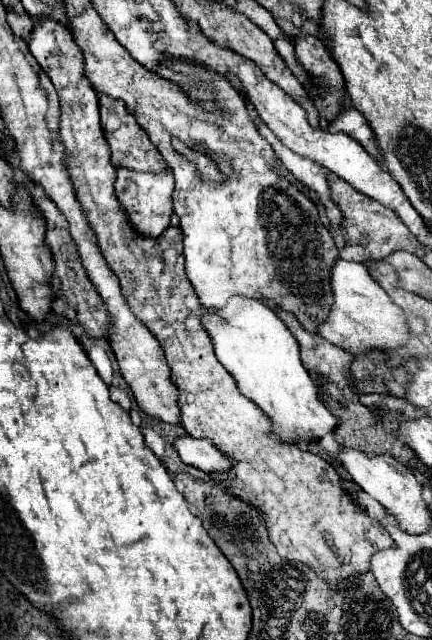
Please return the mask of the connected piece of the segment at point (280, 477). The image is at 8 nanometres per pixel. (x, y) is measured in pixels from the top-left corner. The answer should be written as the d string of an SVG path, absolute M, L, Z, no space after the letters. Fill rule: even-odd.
M56 21L36 23L28 49L52 79L60 97L60 139L66 147L66 167L78 201L96 231L110 269L120 279L130 309L158 337L166 353L172 381L180 391L182 427L194 439L210 439L232 461L228 471L210 473L212 481L264 513L268 537L280 557L308 565L320 579L334 585L366 573L372 555L392 547L394 539L352 501L328 461L292 443L280 443L270 433L264 413L238 391L232 375L216 359L212 339L200 321L202 305L184 271L180 227L168 227L160 237L146 239L126 221L114 195L116 169L110 163L108 143L100 127L98 95L86 79L82 51L70 31Z

